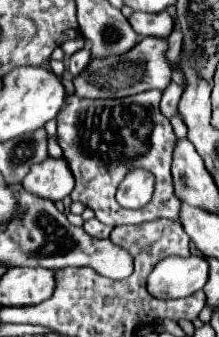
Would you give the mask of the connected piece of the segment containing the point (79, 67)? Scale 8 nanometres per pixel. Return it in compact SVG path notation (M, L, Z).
M84 48L84 50L76 52L74 56L70 56L70 58L68 58L70 72L72 72L74 76L82 74L82 70L86 70L86 66L88 66L90 62L92 62L92 54L90 54L90 50L88 50L88 48Z

